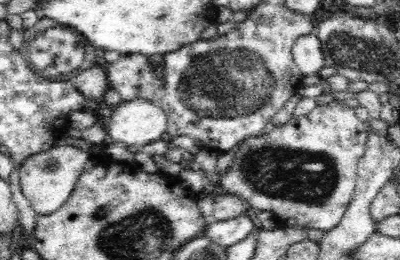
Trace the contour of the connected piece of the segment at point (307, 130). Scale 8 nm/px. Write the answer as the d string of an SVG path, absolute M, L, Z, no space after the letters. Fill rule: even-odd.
M334 100L317 105L308 115L292 116L287 123L269 133L243 139L235 153L232 166L220 175L220 187L227 194L241 198L252 210L274 214L283 227L306 227L325 233L334 230L352 201L358 177L358 163L366 151L369 130L356 117L354 108Z

